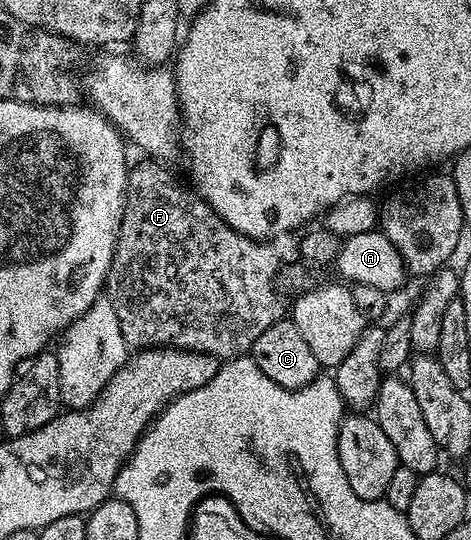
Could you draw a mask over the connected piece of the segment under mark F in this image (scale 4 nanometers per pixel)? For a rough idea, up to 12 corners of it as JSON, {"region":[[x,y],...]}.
{"region":[[128,172],[106,297],[136,352],[243,358],[280,258]]}

